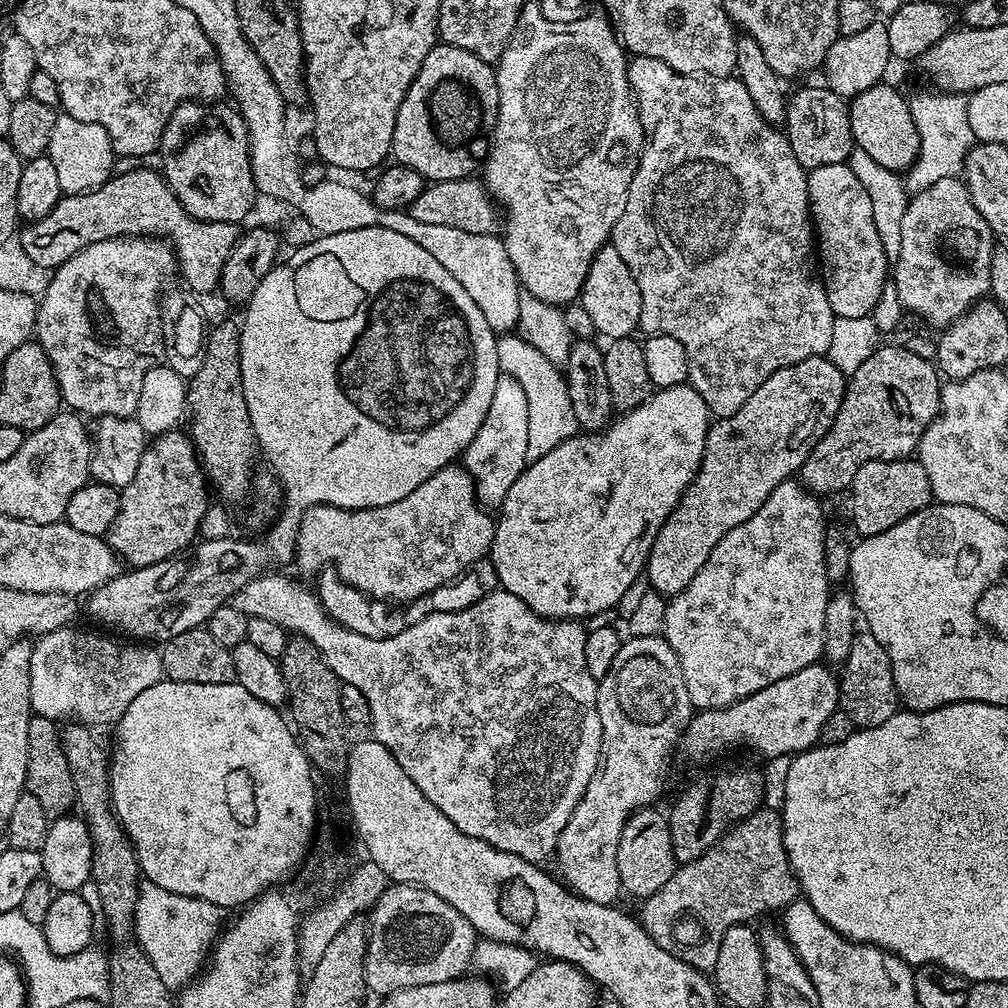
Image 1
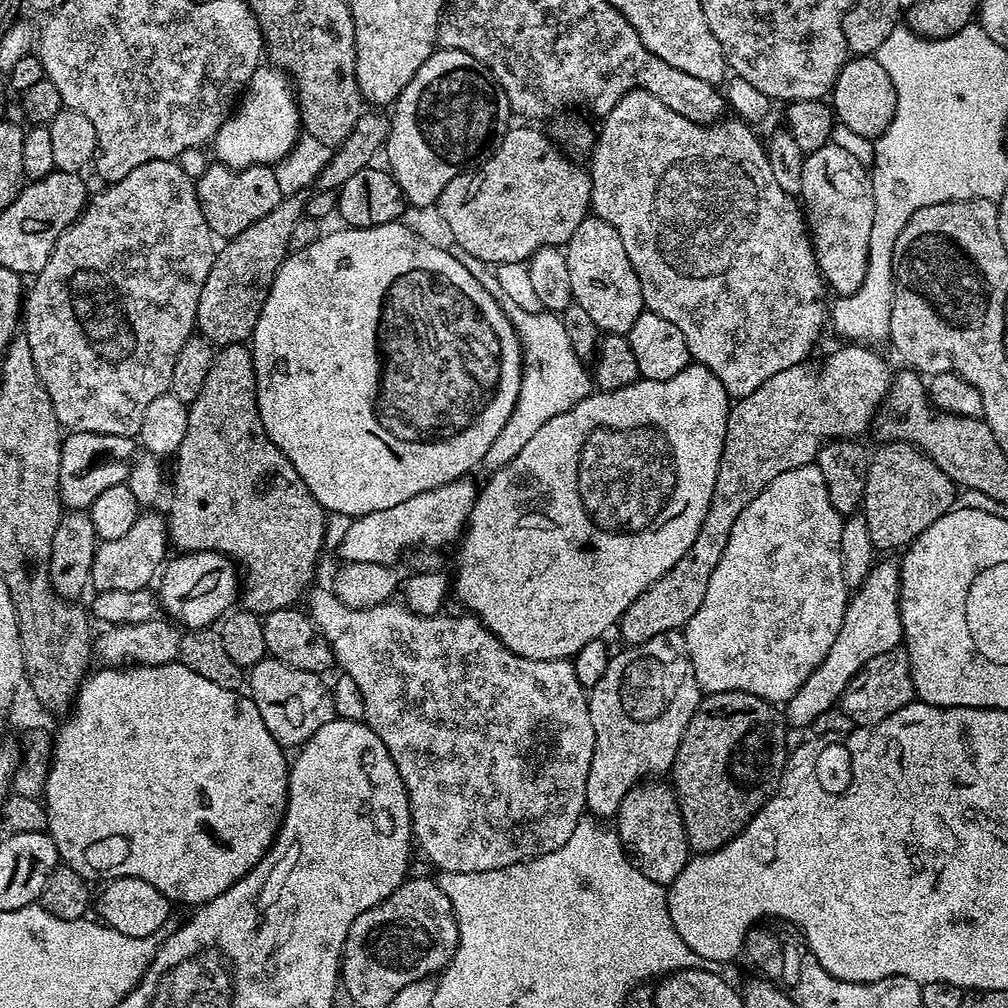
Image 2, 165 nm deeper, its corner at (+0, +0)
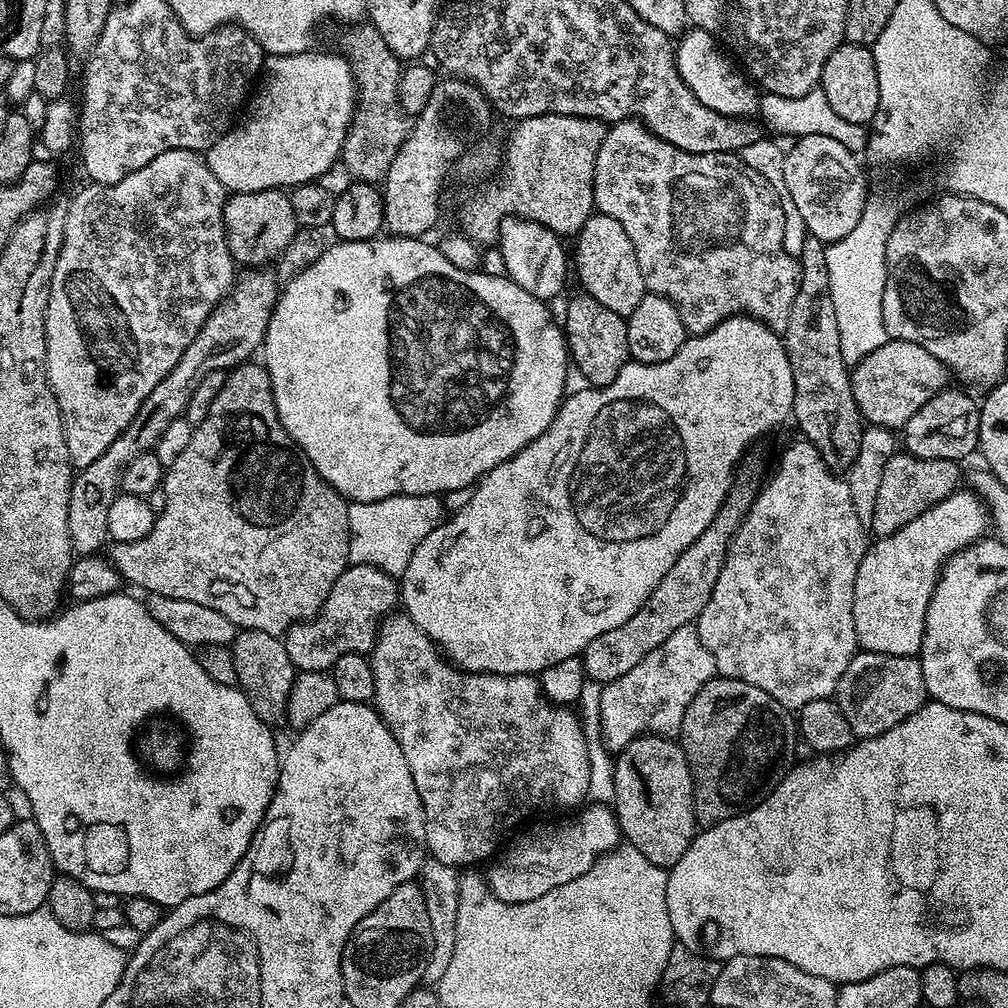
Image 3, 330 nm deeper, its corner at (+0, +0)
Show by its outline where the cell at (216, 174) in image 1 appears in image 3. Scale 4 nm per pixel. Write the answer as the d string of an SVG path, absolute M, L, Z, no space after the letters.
M279 188L254 193L233 192L224 201L224 229L237 265L251 268L271 265L279 261L298 231L292 197Z

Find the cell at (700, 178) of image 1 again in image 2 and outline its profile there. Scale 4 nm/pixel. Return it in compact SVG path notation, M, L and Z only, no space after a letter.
M636 88L632 92L628 92L617 102L614 110L610 110L610 114L603 117L601 128L598 128L598 135L594 140L594 151L591 153L590 175L592 177L592 203L591 211L606 222L610 222L610 226L614 226L614 230L618 230L618 238L622 238L622 246L626 249L626 258L630 258L630 266L634 266L634 274L638 274L638 282L642 286L642 298L647 311L659 314L660 317L666 318L666 322L674 322L674 326L678 326L678 330L682 330L682 338L686 338L686 346L688 347L689 357L695 363L706 366L706 370L710 370L710 374L714 374L714 378L718 378L718 382L722 382L722 386L726 389L729 397L739 398L754 394L754 390L758 390L758 386L762 386L762 382L766 382L766 378L774 378L774 374L778 374L778 370L790 370L790 366L795 364L803 364L809 359L808 356L812 352L812 347L816 344L816 339L820 336L824 324L826 328L826 300L824 304L824 292L826 293L826 285L824 277L820 274L820 268L816 264L816 255L812 249L812 238L806 223L806 217L802 211L801 205L797 203L793 197L786 194L774 182L774 175L770 172L770 162L767 161L765 145L762 140L752 133L753 125L739 118L721 119L715 124L695 124L690 122L690 118L682 118L682 114L674 114L674 110L670 110L670 106L662 106L662 102L658 102L658 98L654 98L654 94L650 94L646 90Z

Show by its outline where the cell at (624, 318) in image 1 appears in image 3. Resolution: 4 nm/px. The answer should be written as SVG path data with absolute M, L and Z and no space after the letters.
M593 214L575 233L575 240L574 271L579 277L579 287L602 302L606 310L614 310L627 318L634 306L646 295L646 289L638 270L638 262L634 258L634 250L630 246L630 238L626 238L626 230L622 230L614 218Z

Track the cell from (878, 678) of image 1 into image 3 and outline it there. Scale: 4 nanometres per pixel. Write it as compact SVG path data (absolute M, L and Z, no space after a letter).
M857 651L846 666L846 674L836 684L836 705L850 722L853 737L877 736L914 714L929 699L922 678L922 666L916 656L895 656L881 652Z

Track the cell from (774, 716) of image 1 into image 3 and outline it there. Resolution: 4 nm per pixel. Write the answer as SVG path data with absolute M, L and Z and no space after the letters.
M972 490L951 492L894 534L873 539L854 578L852 617L856 643L865 652L916 656L922 646L926 610L940 570L948 557L985 539L990 528L988 505Z

